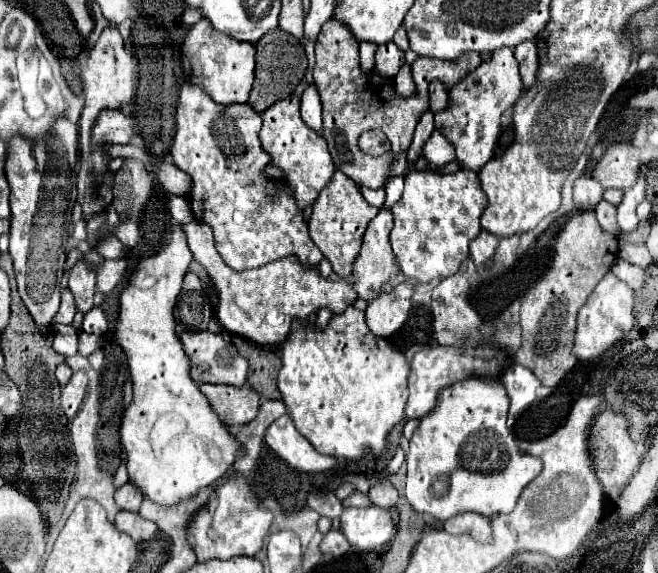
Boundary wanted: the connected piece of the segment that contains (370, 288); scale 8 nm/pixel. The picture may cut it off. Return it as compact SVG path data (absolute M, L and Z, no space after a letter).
M380 209L380 213L368 223L368 229L362 237L362 247L360 247L360 253L354 261L354 269L352 269L352 287L356 287L356 293L360 299L364 301L372 301L376 299L382 291L384 291L384 285L394 279L400 269L396 267L396 257L392 253L392 245L388 241L390 237L390 231L392 231L392 213L388 209Z

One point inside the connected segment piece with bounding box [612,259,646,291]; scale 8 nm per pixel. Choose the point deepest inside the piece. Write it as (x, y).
(633, 275)

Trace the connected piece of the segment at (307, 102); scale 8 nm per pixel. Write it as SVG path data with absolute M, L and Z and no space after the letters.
M308 85L302 93L302 119L308 127L312 127L316 133L322 135L322 105L320 105L320 97L314 85Z

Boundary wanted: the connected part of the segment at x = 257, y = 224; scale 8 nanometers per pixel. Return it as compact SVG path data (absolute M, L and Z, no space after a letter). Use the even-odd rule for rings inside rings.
M186 83L178 99L176 133L170 147L170 157L182 171L186 171L192 177L194 187L190 193L190 203L200 207L198 219L214 229L216 251L228 267L232 267L234 271L256 269L288 255L296 255L302 265L318 265L324 255L312 243L308 235L308 225L300 209L296 207L292 195L278 193L274 199L268 197L268 193L272 193L274 187L272 181L262 175L262 169L270 163L270 157L258 141L260 125L262 117L250 105L216 105L200 87Z

